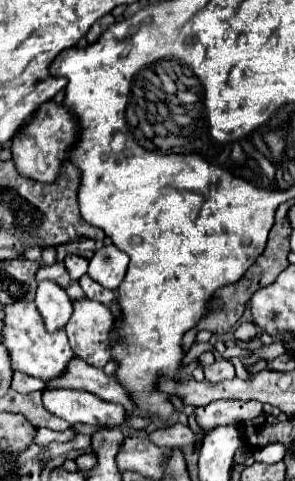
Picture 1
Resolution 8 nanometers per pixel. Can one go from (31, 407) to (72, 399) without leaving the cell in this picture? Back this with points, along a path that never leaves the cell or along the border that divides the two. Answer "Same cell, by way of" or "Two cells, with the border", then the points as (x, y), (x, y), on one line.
Two cells, with the border (42, 392), (42, 403), (45, 407), (45, 410), (53, 414), (53, 416), (56, 416), (57, 418), (62, 418), (64, 421), (69, 422), (71, 426)

